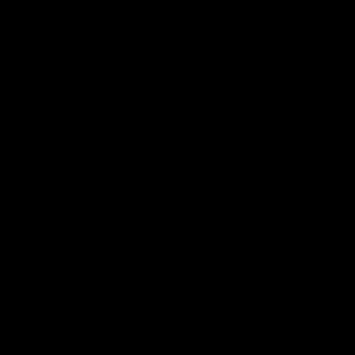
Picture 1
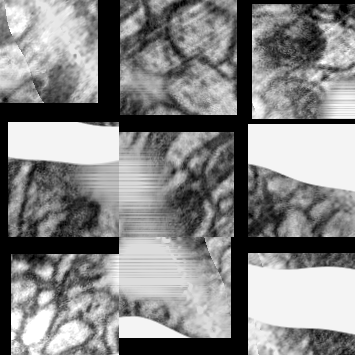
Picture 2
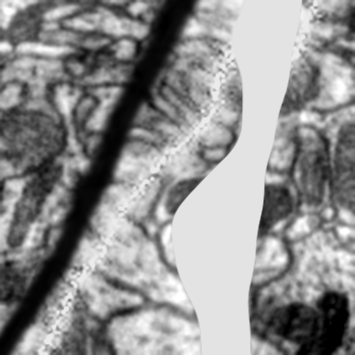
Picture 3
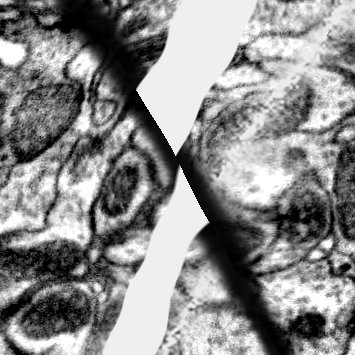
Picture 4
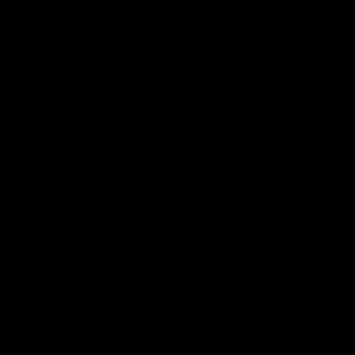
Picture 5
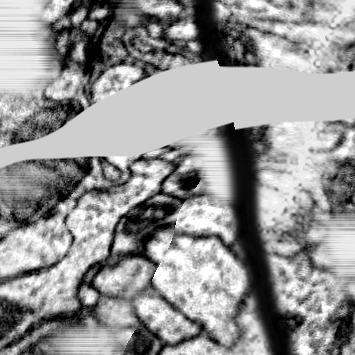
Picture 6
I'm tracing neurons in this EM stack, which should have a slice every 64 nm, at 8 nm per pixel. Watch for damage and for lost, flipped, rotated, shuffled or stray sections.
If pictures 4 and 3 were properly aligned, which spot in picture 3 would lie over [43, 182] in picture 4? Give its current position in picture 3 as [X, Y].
[36, 204]

